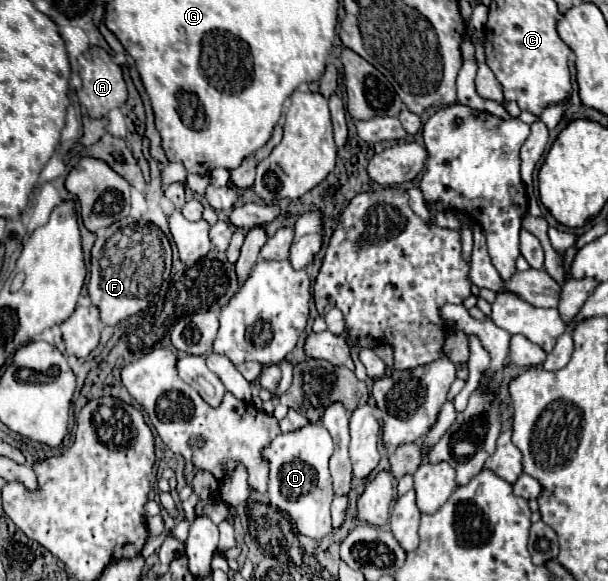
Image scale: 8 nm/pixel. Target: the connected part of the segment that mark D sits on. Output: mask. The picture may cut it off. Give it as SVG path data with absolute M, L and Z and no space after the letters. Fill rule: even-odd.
M306 425L292 433L282 433L266 447L270 463L268 497L270 505L286 511L296 523L298 531L310 539L322 539L332 531L330 503L334 499L328 459L334 451L334 441L322 425Z

